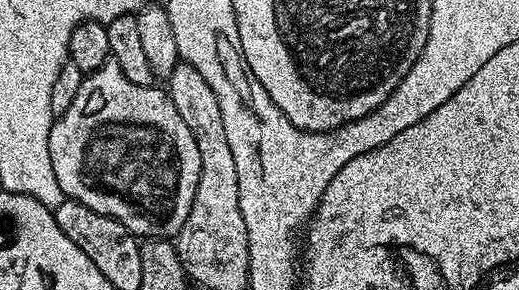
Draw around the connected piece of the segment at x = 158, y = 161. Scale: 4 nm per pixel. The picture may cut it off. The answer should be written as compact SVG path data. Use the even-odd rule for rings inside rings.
M107 62L99 69L88 72L82 78L79 85L79 93L75 93L75 101L67 108L67 113L56 116L51 125L49 134L49 152L51 153L51 169L55 169L55 181L59 181L59 189L66 197L78 199L83 205L95 209L95 213L103 213L119 225L123 225L132 235L147 239L168 239L172 240L183 229L187 217L191 213L191 205L195 201L195 185L199 185L199 145L195 145L195 137L191 137L191 129L187 129L183 117L179 117L179 109L169 99L164 90L161 91L157 85L144 87L135 85L135 81L127 81L123 77L123 69L115 62Z

